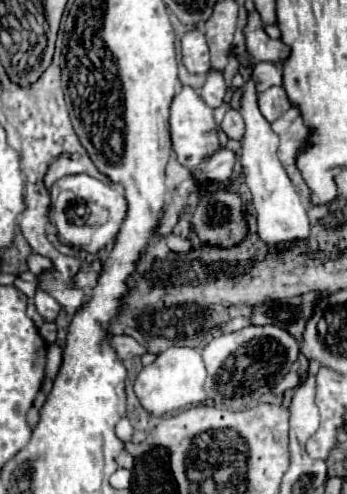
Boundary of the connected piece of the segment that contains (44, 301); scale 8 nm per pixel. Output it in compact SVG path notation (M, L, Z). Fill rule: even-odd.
M37 288L37 294L35 294L33 300L35 300L35 308L41 314L41 318L45 322L55 322L55 318L59 316L59 310L61 310L57 300L51 298L47 292L43 292L41 288Z

